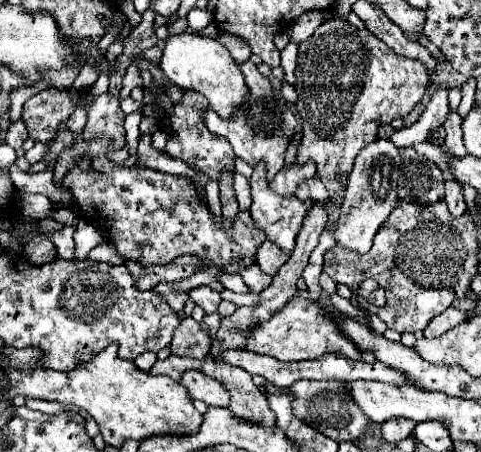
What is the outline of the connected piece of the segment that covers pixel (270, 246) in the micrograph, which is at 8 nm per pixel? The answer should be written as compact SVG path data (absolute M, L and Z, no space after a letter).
M264 240L260 246L258 246L258 252L256 252L256 266L268 274L268 276L276 276L278 268L282 264L288 262L288 254L284 254L278 246L274 246L274 242L270 240Z

